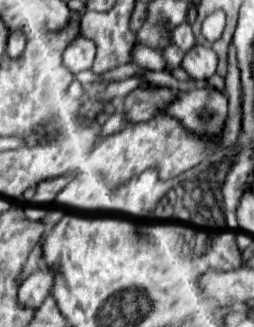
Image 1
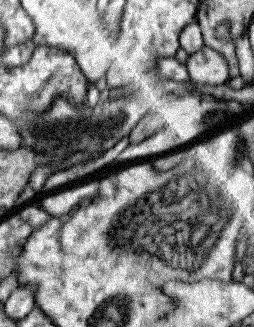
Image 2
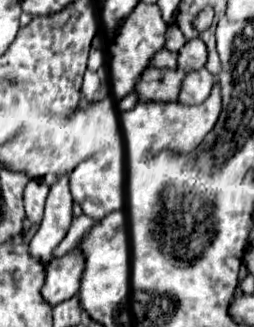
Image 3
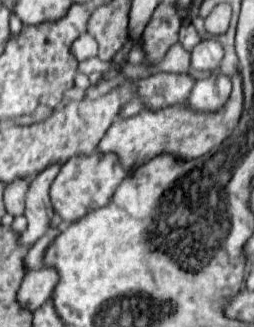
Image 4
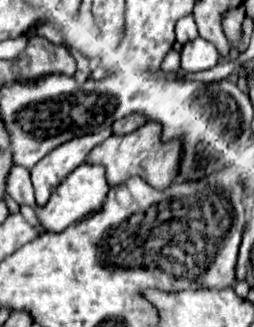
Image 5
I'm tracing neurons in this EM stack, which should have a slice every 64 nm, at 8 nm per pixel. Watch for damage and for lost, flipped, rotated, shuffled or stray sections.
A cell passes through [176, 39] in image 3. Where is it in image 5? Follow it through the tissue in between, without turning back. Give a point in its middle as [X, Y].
[185, 31]

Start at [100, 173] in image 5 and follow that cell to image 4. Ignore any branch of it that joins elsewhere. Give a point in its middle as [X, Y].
[86, 183]

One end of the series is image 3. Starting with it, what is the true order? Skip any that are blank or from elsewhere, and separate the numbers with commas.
3, 4, 1, 2, 5

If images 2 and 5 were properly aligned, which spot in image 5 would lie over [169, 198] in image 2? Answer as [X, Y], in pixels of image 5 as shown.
[176, 209]

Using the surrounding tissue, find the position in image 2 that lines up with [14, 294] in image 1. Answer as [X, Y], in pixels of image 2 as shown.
[5, 299]

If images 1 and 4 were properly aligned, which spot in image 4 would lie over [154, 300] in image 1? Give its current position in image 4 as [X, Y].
[147, 311]

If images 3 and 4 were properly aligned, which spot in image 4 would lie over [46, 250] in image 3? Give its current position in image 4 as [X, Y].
[25, 252]

